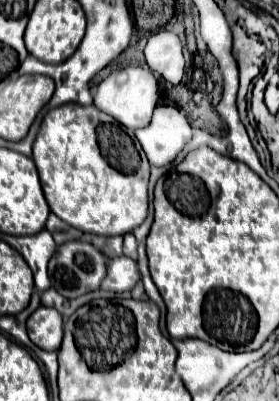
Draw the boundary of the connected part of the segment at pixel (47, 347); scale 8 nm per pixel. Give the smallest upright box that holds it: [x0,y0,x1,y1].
[28,307,62,351]

